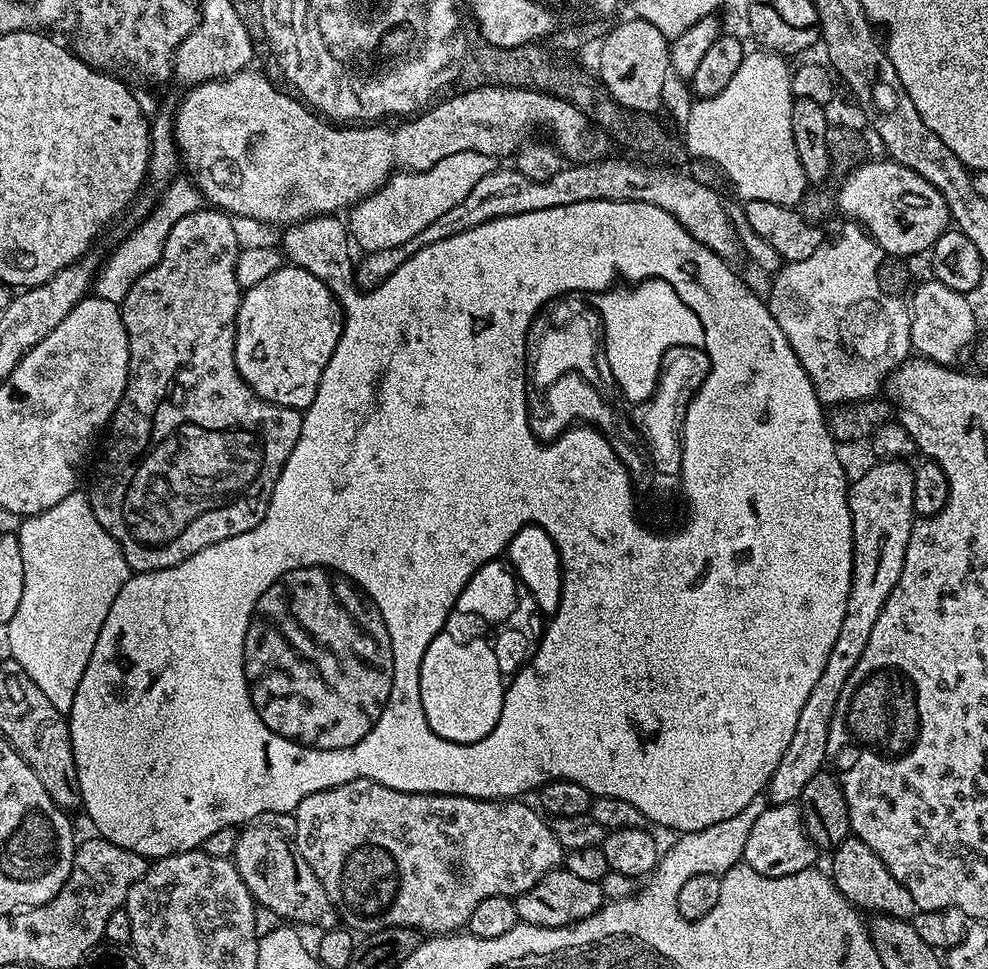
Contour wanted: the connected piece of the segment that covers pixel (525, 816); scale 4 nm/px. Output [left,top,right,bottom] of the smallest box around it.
[294,780,566,934]

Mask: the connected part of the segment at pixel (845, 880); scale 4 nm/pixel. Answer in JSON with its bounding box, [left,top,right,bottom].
[830,834,918,920]

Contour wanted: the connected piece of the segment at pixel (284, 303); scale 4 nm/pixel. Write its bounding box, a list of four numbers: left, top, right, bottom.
[236,266,344,410]

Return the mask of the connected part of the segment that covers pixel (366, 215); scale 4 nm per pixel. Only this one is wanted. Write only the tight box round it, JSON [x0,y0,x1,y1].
[346,152,497,253]

